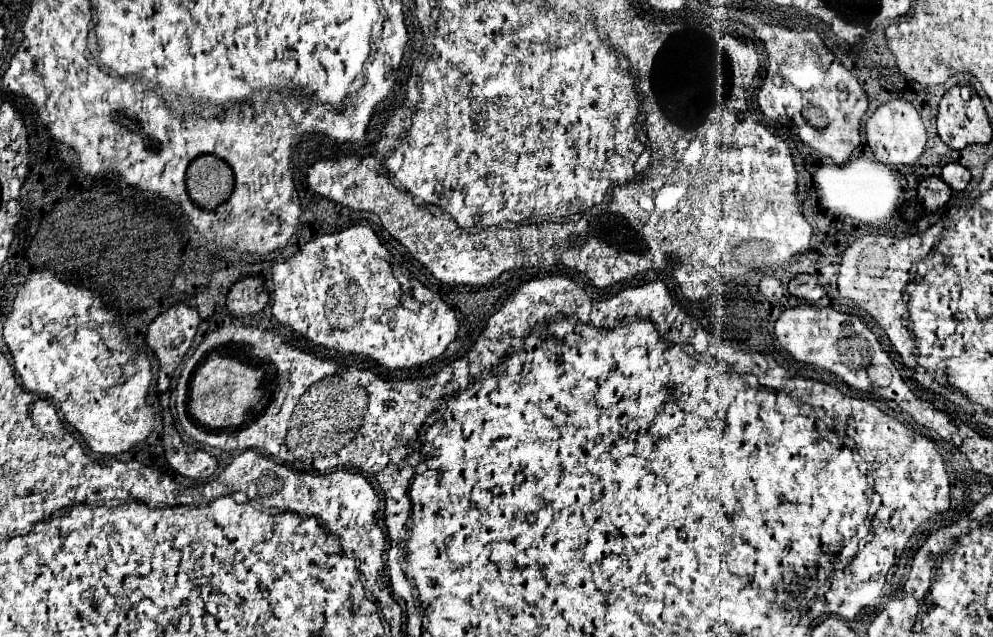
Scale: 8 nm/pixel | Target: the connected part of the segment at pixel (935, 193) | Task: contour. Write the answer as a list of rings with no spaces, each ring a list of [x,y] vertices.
[[[936,176],[924,178],[918,186],[918,200],[928,212],[942,208],[950,200],[950,194],[952,194],[952,188],[942,178],[936,178]]]

